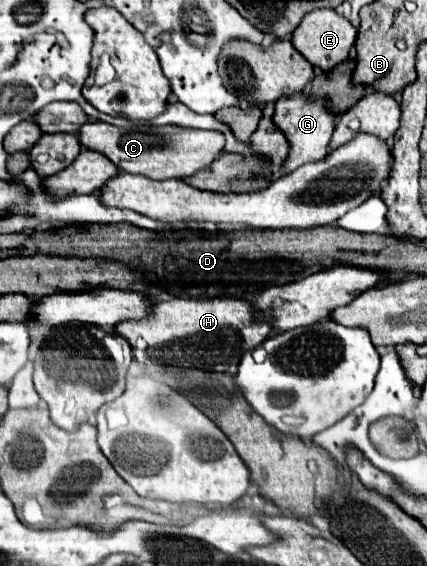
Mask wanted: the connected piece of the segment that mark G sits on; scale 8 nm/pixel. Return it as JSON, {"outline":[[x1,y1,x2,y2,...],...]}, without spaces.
{"outline":[[297,94,291,98,279,98,275,102,273,122,287,136,287,142,289,142,289,154,281,166,281,174,293,172,305,162,317,162,317,160,327,156,329,140,331,140,331,134,335,130,335,116,327,110,327,102,323,102,323,100,311,102,303,94]]}

